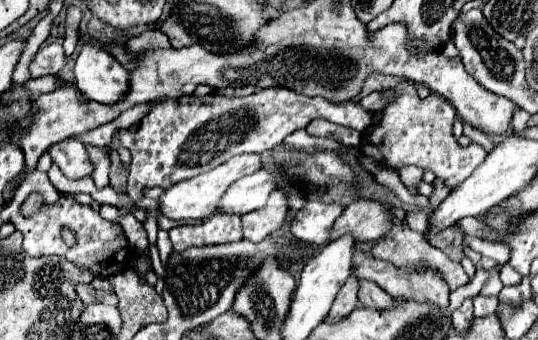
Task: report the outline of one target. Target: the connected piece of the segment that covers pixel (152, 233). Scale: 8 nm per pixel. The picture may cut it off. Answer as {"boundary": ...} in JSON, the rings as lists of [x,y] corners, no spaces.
{"boundary":[[[147,211],[149,214],[146,221],[143,223],[144,229],[147,232],[148,241],[150,244],[156,244],[157,242],[157,233],[158,233],[158,224],[152,212]]]}

